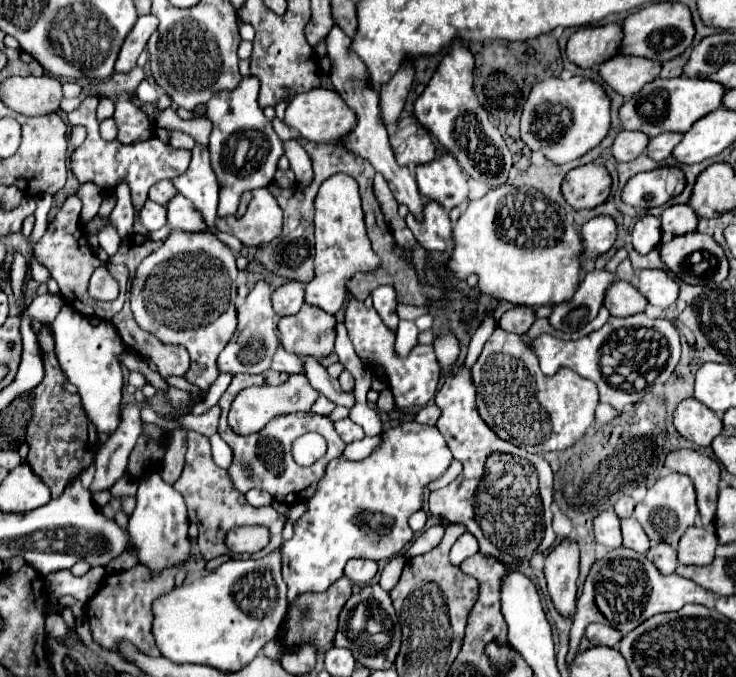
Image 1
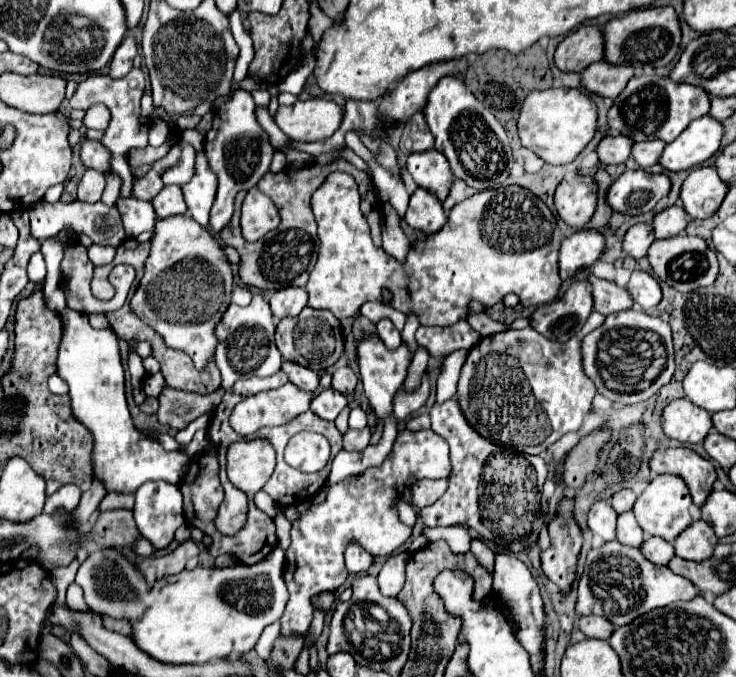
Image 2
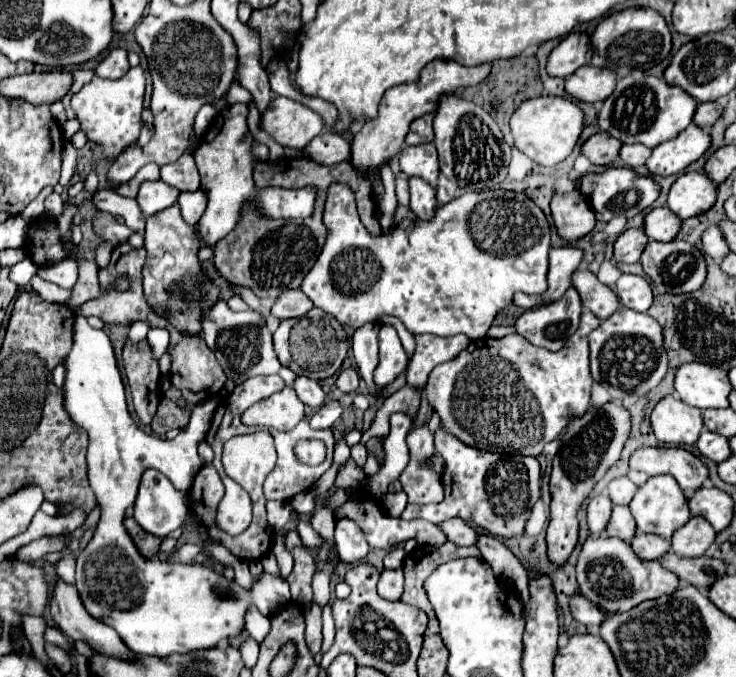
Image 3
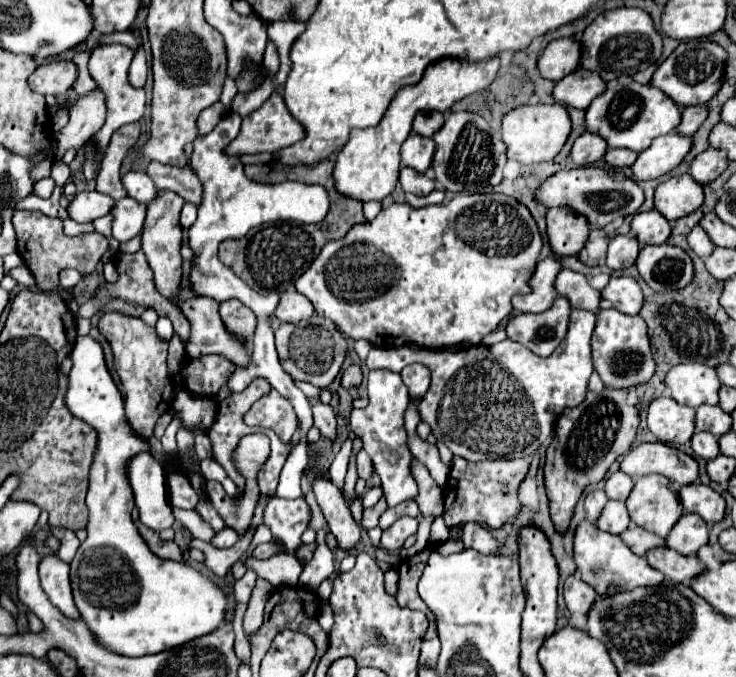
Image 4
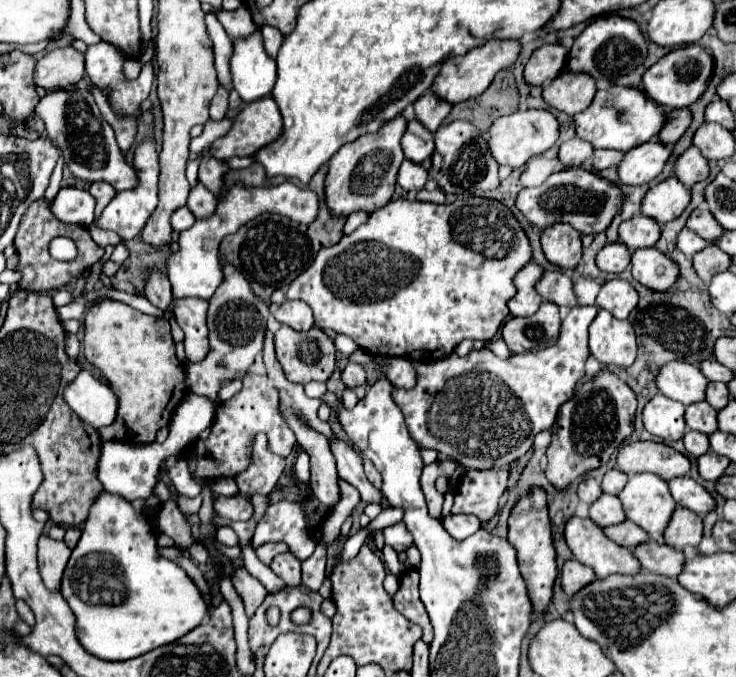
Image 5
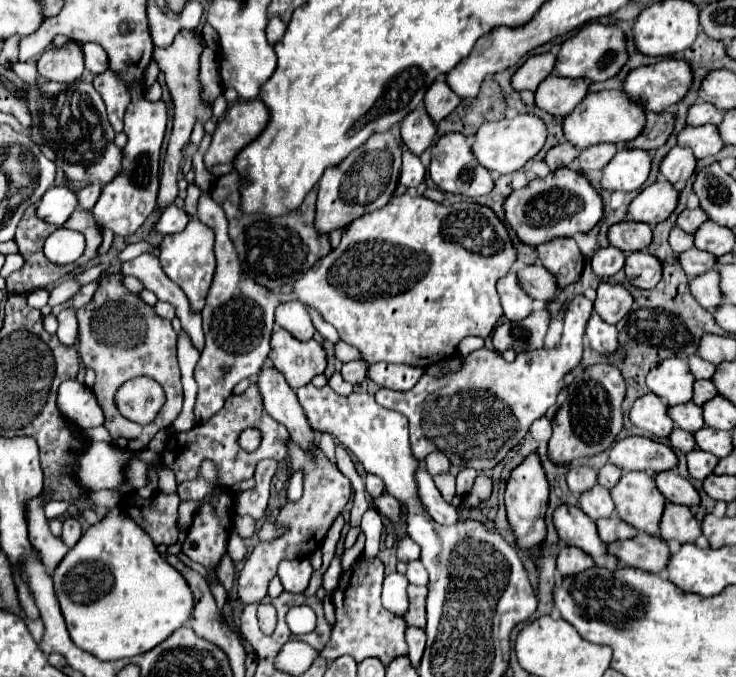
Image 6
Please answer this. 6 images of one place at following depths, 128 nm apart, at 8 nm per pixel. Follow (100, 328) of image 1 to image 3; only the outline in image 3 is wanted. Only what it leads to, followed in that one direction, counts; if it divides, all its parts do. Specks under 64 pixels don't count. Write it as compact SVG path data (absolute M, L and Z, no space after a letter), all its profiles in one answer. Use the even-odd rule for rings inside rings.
M76 316L74 320L74 344L64 358L64 368L64 406L70 418L90 436L88 480L102 508L96 534L76 560L76 588L86 610L112 626L132 652L164 658L170 654L216 648L220 642L240 636L250 606L256 606L264 616L276 614L286 606L290 602L290 590L288 582L280 576L262 572L252 582L250 590L244 590L238 582L202 564L146 560L136 552L128 532L124 532L124 512L134 504L138 482L148 468L156 468L178 490L188 492L196 472L202 468L196 448L210 428L218 400L212 398L204 400L204 404L196 404L188 428L174 440L148 436L134 424L126 408L124 384L110 338L102 330L94 330L84 316Z

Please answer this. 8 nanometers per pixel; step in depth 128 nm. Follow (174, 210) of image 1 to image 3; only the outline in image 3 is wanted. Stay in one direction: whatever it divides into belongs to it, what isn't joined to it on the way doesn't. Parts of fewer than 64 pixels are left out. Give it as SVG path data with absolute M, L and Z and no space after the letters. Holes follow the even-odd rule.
M158 180L158 182L142 184L136 200L138 200L138 204L146 216L154 216L154 214L174 206L178 202L178 194L180 194L178 188Z

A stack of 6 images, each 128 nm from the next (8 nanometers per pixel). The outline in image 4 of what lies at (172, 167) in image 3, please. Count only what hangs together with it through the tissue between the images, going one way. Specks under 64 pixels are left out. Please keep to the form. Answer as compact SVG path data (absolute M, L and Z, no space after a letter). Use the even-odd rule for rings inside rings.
M150 162L148 164L148 174L160 190L172 190L172 192L180 194L186 202L200 204L202 188L200 188L200 180L194 174L190 164L180 168L164 165L160 162Z

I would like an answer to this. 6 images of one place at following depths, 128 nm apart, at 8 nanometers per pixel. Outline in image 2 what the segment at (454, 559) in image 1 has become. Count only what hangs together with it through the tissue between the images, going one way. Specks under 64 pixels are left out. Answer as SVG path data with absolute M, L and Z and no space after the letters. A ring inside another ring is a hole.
M450 526L450 528L426 528L426 536L430 540L448 540L450 544L450 550L454 554L466 554L470 550L470 542L472 542L472 536L468 534L468 530L464 530L462 526Z

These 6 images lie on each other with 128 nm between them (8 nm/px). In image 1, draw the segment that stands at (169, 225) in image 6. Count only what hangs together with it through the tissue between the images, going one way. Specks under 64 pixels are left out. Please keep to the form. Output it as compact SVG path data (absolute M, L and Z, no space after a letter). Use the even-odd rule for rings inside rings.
M200 144L194 146L192 162L190 162L188 170L172 182L176 184L176 190L182 196L186 196L196 206L196 210L202 212L204 220L208 220L208 227L217 238L220 238L220 241L236 250L240 250L244 246L236 237L220 232L214 224L216 208L218 208L218 184L216 184L216 176L212 172L212 168L210 168L206 146L200 146Z

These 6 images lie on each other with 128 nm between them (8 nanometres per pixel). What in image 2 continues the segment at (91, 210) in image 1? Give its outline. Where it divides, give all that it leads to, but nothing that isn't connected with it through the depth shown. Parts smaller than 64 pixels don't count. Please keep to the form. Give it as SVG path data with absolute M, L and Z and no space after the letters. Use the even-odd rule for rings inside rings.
M86 170L80 184L78 184L78 200L80 202L98 202L104 192L104 186L106 186L104 174L94 172L94 170Z

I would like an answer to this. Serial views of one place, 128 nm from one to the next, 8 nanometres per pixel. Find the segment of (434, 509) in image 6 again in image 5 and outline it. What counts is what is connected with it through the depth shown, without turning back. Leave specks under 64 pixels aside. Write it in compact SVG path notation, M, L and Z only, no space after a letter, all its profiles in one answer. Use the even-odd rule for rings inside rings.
M456 514L456 516L446 516L442 520L446 532L454 538L454 540L466 540L468 536L472 536L474 532L478 532L480 528L480 520L476 520L476 516L466 516L466 514Z

